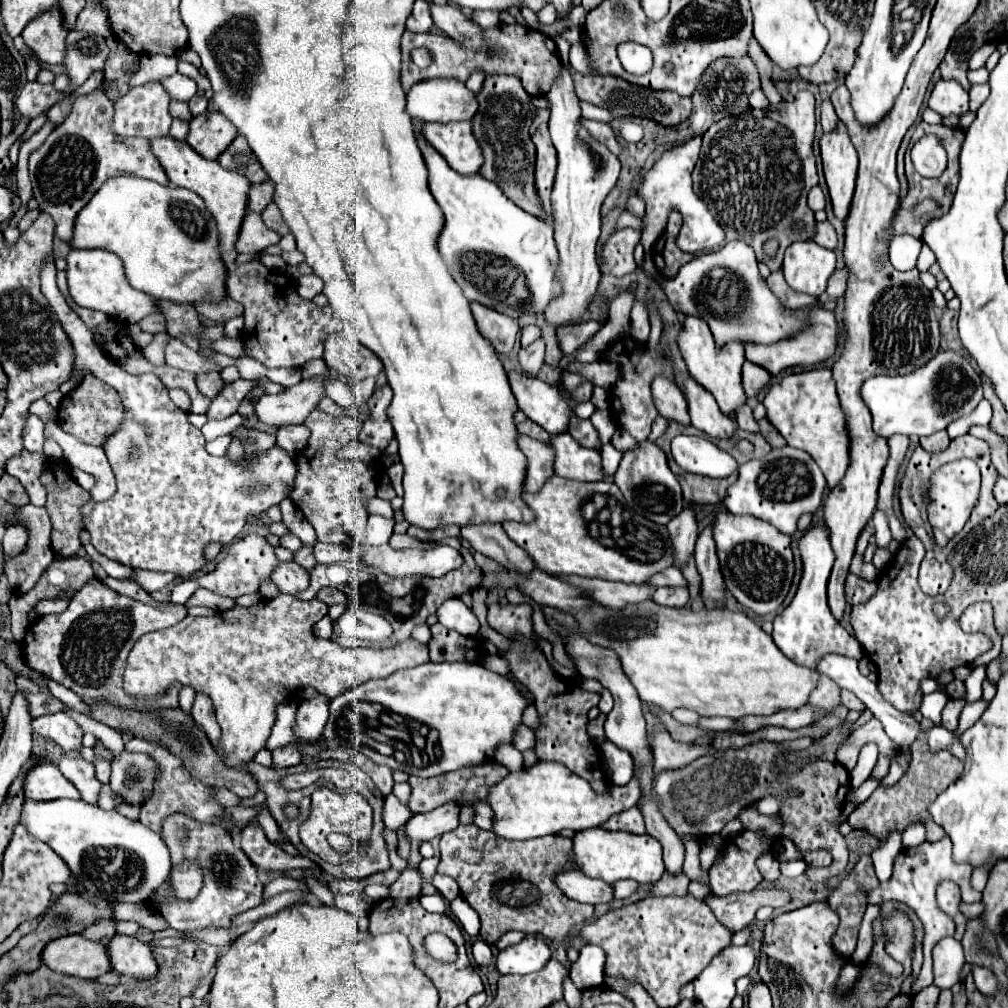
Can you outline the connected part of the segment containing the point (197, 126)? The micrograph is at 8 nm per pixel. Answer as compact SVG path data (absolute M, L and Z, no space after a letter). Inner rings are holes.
M204 112L190 120L186 142L208 160L216 160L236 138L234 124L220 112Z

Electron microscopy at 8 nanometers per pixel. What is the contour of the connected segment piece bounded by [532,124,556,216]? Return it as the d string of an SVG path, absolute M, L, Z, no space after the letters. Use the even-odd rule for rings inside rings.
M540 124L536 134L532 136L532 142L536 144L536 188L540 192L542 204L546 208L546 214L550 216L552 208L550 208L550 190L552 190L552 180L556 174L556 150L552 146L550 140L550 132L548 132L548 124Z

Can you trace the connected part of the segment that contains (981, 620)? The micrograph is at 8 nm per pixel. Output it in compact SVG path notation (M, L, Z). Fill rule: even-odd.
M976 602L972 606L966 608L966 612L960 617L960 626L966 633L984 632L990 636L992 640L992 650L988 650L986 654L982 654L980 658L976 658L972 662L972 666L982 666L986 662L992 662L994 658L998 658L1000 654L1000 642L1002 638L998 636L996 628L994 628L994 618L992 618L992 604L990 602Z

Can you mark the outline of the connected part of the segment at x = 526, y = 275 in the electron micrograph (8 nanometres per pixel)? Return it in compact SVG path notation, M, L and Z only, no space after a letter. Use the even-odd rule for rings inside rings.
M412 118L412 124L428 166L430 192L444 214L438 250L464 296L470 302L478 302L514 320L526 312L544 312L548 300L560 294L560 286L554 280L558 252L552 240L552 226L512 204L496 184L490 184L480 174L460 176L448 166L444 156L430 148L430 144L420 136L422 120ZM502 266L510 268L508 276L498 272Z

